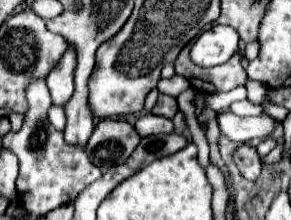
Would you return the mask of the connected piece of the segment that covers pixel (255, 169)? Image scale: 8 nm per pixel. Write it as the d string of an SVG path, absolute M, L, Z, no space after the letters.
M243 144L241 148L235 150L233 160L239 168L239 172L243 174L243 178L247 180L257 180L261 174L261 156L257 154L257 150L253 146Z

